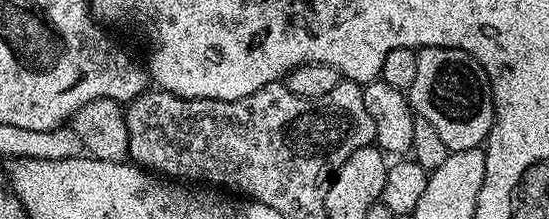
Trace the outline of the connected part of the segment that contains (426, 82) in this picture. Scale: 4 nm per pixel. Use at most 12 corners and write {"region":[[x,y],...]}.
{"region":[[422,47],[408,97],[451,152],[479,149],[494,97],[476,59]]}

